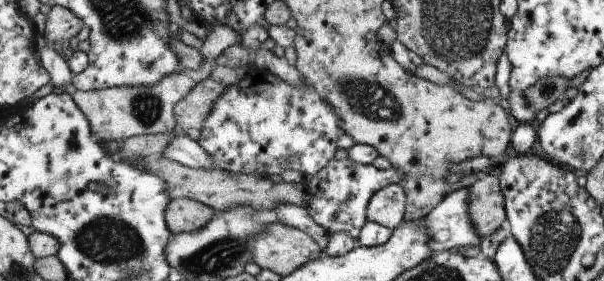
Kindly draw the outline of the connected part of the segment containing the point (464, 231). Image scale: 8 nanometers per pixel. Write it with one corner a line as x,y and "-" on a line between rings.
461,187
449,193
436,208
426,215
425,227
431,234
430,246
436,253
448,251
458,246
480,246
482,237
470,214
471,192
469,187

